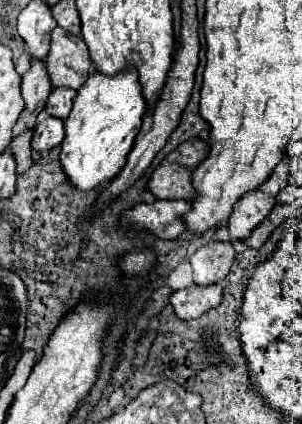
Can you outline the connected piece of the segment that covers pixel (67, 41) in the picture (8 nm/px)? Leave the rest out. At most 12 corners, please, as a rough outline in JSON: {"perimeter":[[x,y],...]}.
{"perimeter":[[51,32],[53,86],[79,90],[93,72],[83,38]]}

